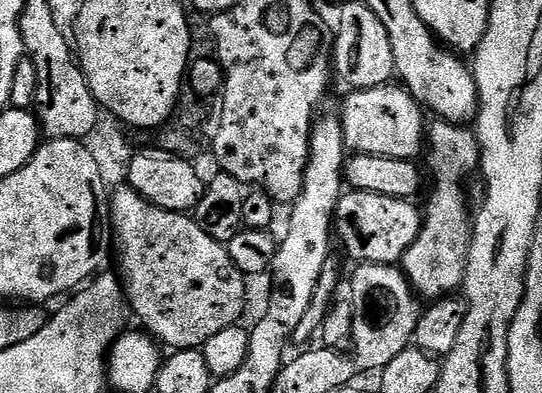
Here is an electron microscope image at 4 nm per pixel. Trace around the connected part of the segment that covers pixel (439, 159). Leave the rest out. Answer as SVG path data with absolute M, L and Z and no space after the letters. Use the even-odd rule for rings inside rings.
M437 119L427 129L427 157L428 153L433 190L423 204L421 234L405 252L403 272L422 298L436 299L456 294L465 279L465 259L469 255L471 236L471 209L469 213L469 205L465 202L465 177L478 168L481 150L472 128Z

